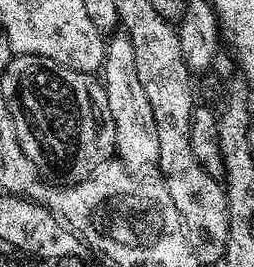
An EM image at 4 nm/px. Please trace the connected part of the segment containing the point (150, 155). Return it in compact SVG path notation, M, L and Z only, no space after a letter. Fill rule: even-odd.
M114 34L106 40L106 59L100 69L100 79L108 94L108 110L112 110L112 122L116 126L117 159L127 166L146 164L157 161L160 154L160 141L156 139L156 122L152 118L152 105L148 102L148 94L144 94L144 86L140 86L140 77L136 74L136 50L132 50L130 37L125 34Z

